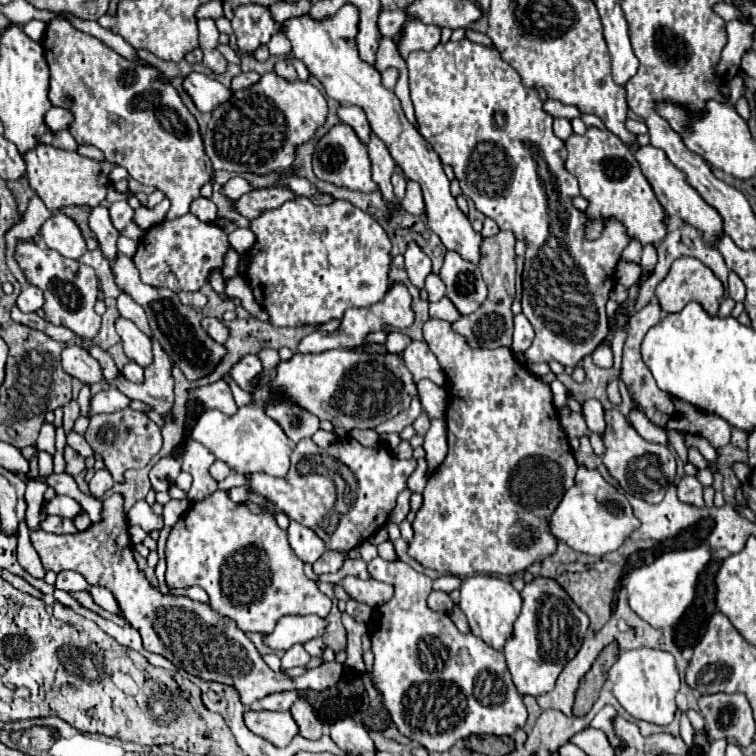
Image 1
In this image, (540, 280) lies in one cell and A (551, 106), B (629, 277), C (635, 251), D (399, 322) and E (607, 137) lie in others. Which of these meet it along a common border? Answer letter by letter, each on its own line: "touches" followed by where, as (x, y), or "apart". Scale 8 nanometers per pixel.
A: touches (545, 111)
B: touches (614, 271)
C: touches (623, 249)
D: apart
E: touches (602, 227)

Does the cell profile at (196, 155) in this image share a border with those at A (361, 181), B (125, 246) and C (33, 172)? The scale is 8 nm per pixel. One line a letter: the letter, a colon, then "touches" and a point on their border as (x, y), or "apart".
A: apart
B: apart
C: touches (110, 162)

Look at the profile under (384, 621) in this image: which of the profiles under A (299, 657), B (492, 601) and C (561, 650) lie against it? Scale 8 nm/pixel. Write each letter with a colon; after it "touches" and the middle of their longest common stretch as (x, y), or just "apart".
A: apart
B: touches (485, 642)
C: touches (510, 674)

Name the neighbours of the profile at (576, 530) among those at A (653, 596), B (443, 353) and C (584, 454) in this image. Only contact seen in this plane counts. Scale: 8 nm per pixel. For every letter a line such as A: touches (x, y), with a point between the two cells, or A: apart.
A: apart
B: touches (558, 504)
C: touches (586, 466)

